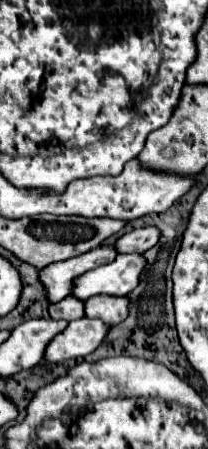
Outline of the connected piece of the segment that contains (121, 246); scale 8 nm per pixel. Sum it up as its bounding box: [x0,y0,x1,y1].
[115,225,161,253]

